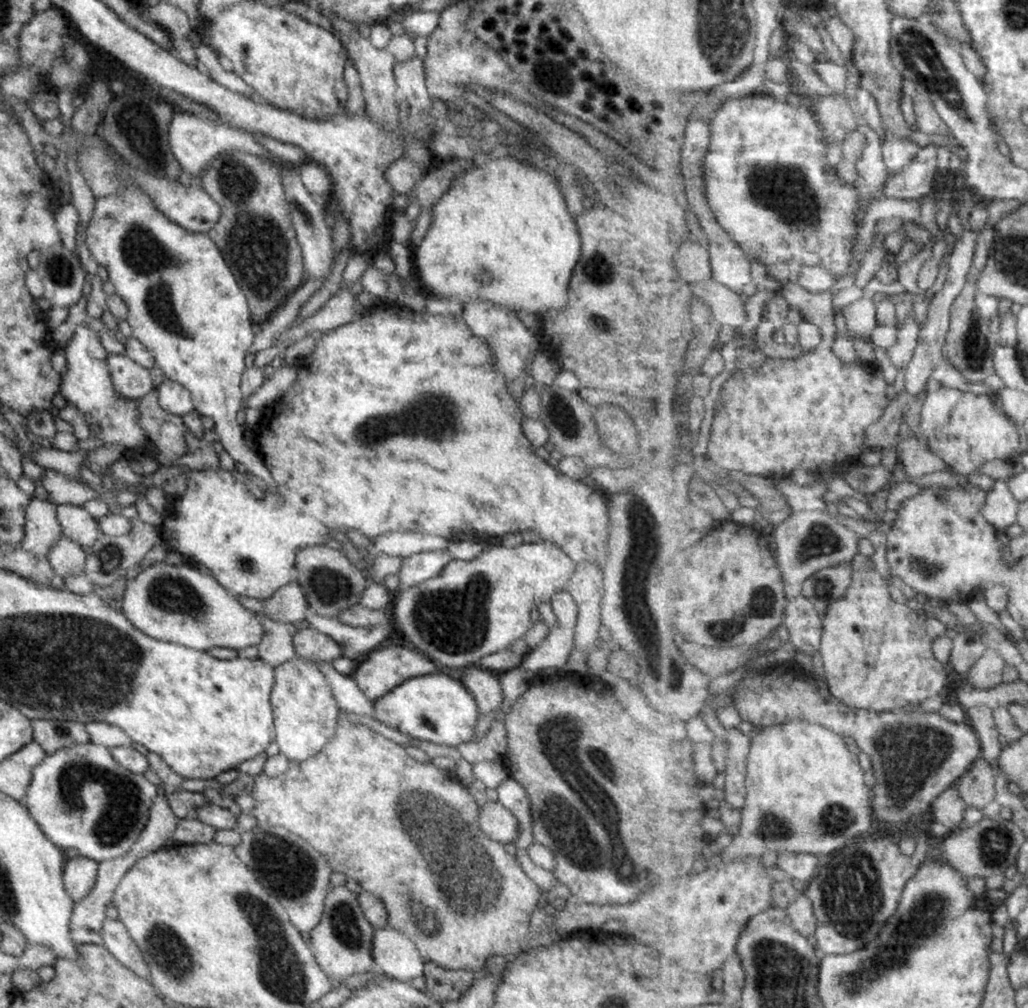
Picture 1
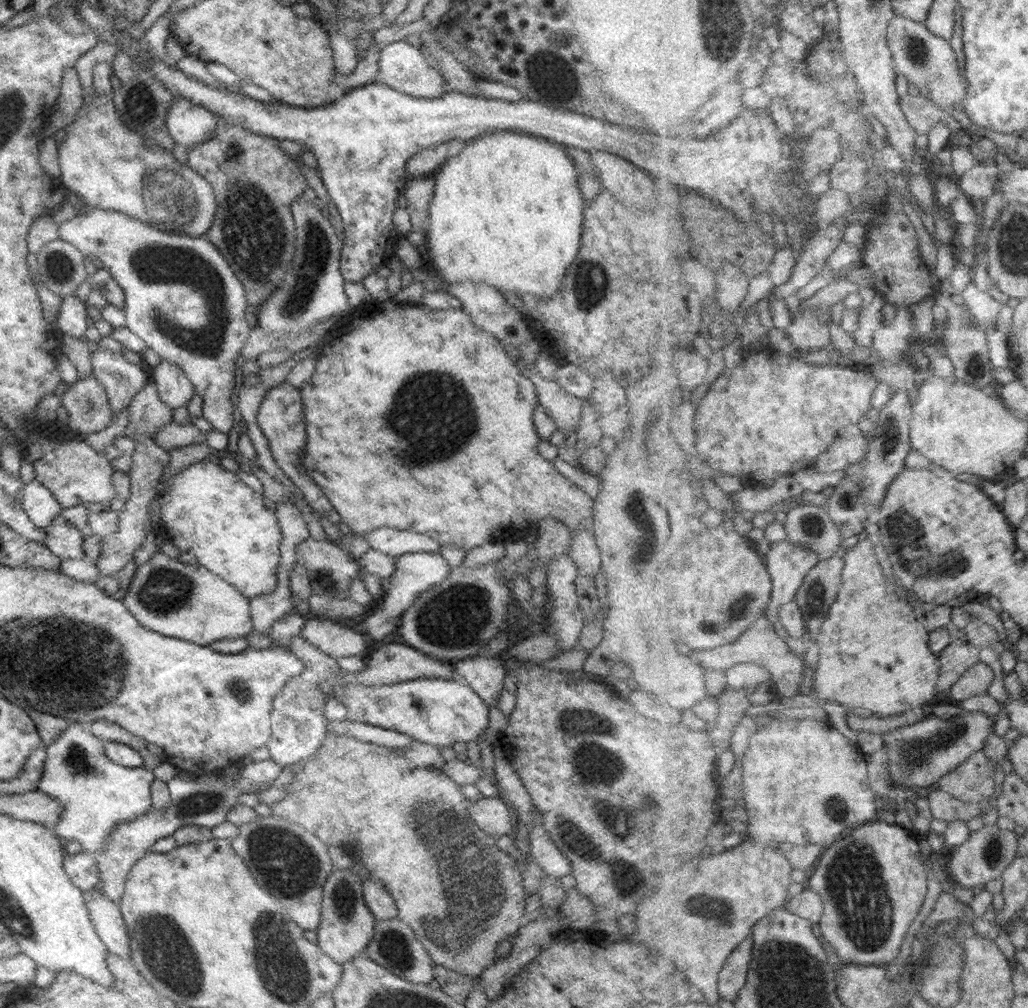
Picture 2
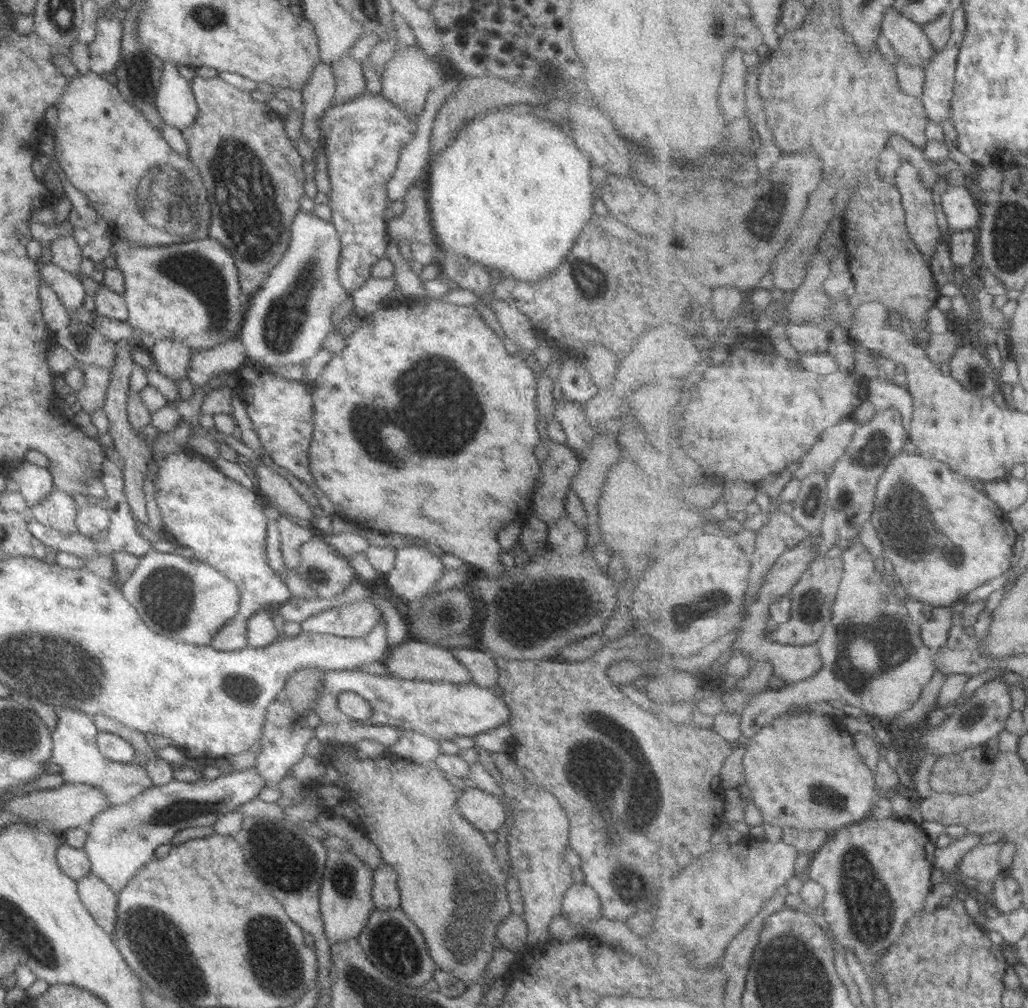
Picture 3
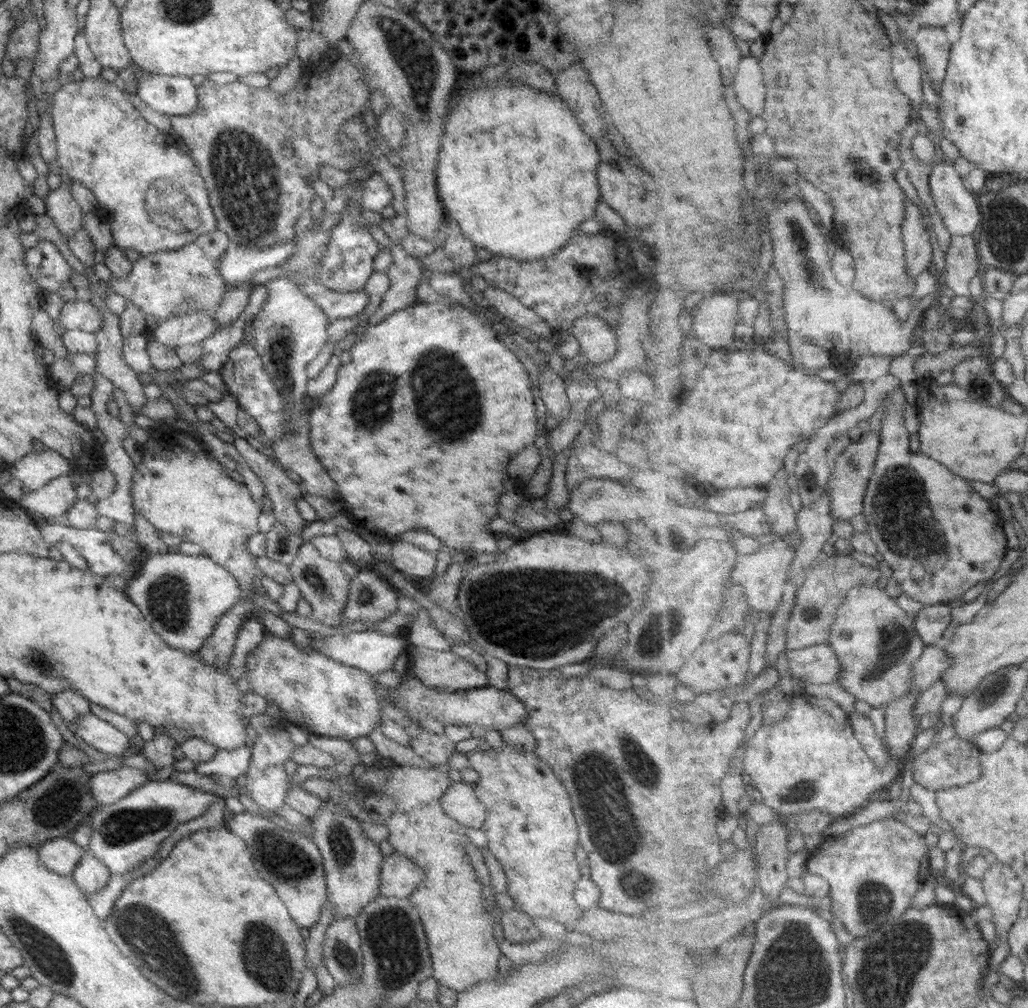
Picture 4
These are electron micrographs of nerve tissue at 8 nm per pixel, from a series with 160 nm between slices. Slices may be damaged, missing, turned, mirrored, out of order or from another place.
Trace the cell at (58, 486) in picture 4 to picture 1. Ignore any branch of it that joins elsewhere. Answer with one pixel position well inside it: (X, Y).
(66, 560)

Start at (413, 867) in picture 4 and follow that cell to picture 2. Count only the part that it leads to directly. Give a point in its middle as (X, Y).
(381, 905)

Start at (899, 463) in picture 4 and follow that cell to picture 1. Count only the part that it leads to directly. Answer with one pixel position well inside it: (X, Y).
(941, 545)

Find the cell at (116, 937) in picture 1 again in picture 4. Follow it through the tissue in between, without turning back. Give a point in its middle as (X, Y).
(91, 876)

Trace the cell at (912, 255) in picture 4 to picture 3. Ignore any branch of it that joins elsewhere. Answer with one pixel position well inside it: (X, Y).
(923, 222)

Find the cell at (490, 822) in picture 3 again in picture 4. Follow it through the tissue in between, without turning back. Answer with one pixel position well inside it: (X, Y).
(460, 803)

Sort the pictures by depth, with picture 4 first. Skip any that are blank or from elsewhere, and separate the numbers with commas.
4, 3, 2, 1

